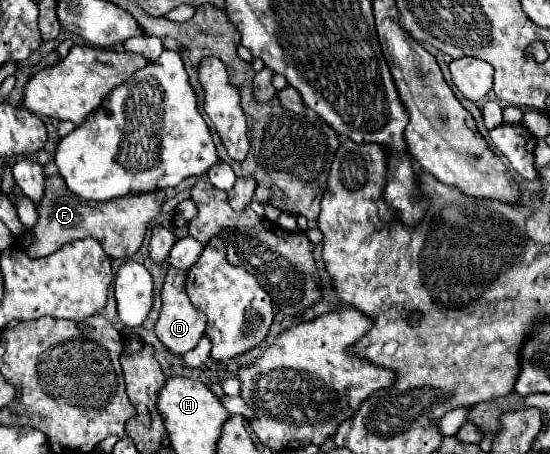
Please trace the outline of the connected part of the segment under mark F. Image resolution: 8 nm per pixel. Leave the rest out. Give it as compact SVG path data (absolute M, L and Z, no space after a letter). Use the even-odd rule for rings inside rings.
M60 174L46 178L46 194L42 204L36 208L40 218L34 230L26 230L20 240L20 248L28 252L32 258L42 258L56 252L60 246L80 240L80 238L96 238L100 244L106 244L106 254L110 258L128 258L142 246L146 238L146 230L156 216L160 216L162 202L166 198L164 190L154 190L146 194L122 196L108 202L86 202L72 194L66 188L66 182Z

